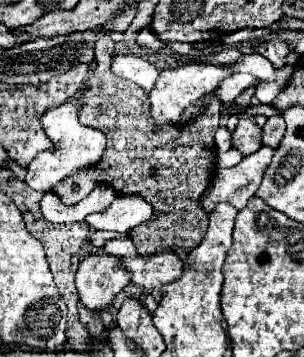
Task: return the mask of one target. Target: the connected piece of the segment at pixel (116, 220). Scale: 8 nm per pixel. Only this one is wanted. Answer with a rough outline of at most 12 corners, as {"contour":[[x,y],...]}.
{"contour":[[118,194],[86,222],[94,230],[128,234],[154,208],[140,196]]}

